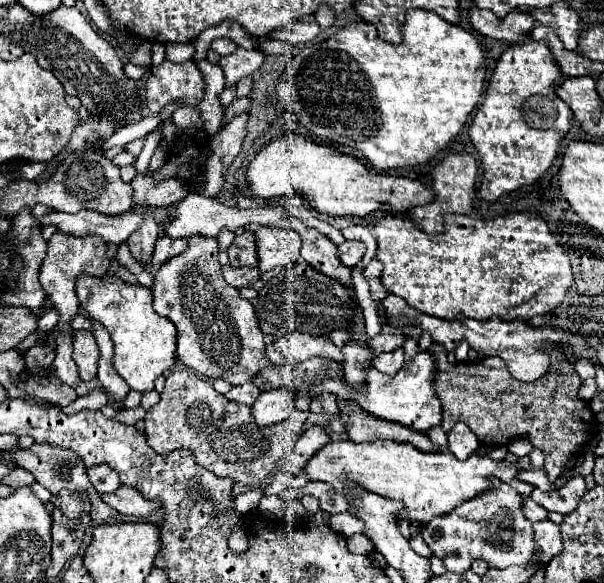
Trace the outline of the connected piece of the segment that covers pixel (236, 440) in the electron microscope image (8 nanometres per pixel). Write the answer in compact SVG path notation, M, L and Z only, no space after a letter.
M175 370L165 380L161 400L145 414L145 434L149 446L159 454L185 448L197 456L197 462L221 478L231 478L243 486L265 486L275 476L277 466L285 460L307 420L307 412L293 410L285 422L277 426L257 426L251 416L251 406L229 402L215 392L213 384L195 376L189 370Z

